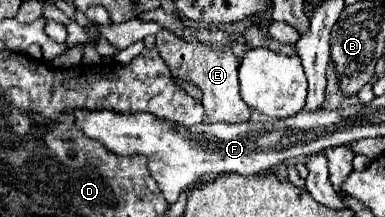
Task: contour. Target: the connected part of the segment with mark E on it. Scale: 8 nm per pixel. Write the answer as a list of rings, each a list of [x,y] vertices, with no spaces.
[[[162,30],[156,34],[156,48],[160,52],[160,56],[164,58],[164,62],[168,64],[172,76],[194,82],[202,92],[202,106],[204,106],[204,124],[214,124],[214,122],[230,122],[230,124],[238,124],[238,122],[248,122],[250,120],[250,108],[244,104],[244,100],[240,98],[238,92],[238,60],[232,52],[234,46],[244,44],[244,38],[234,40],[228,48],[216,50],[204,44],[190,44],[182,38],[178,38],[176,34],[172,34],[170,30]]]

